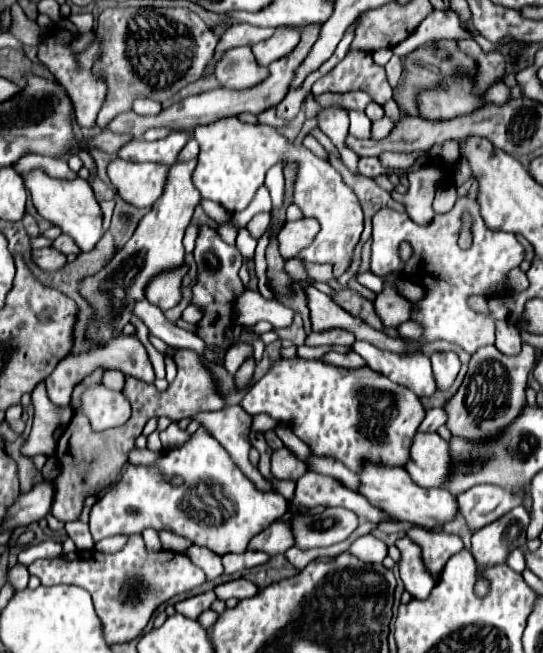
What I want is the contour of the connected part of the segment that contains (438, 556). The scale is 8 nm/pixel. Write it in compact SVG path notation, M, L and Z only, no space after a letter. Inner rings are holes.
M420 526L408 528L406 536L412 538L412 542L416 542L422 548L422 560L430 574L440 574L448 558L464 548L458 536L444 534L438 530L426 530Z

